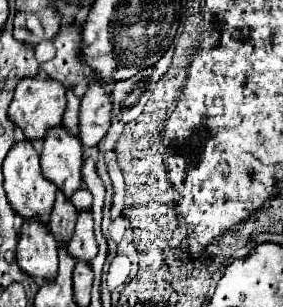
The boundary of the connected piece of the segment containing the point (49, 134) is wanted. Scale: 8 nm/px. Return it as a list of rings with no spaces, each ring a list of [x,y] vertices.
[[[64,125],[46,131],[40,163],[44,177],[54,181],[68,199],[82,185],[82,143]]]

